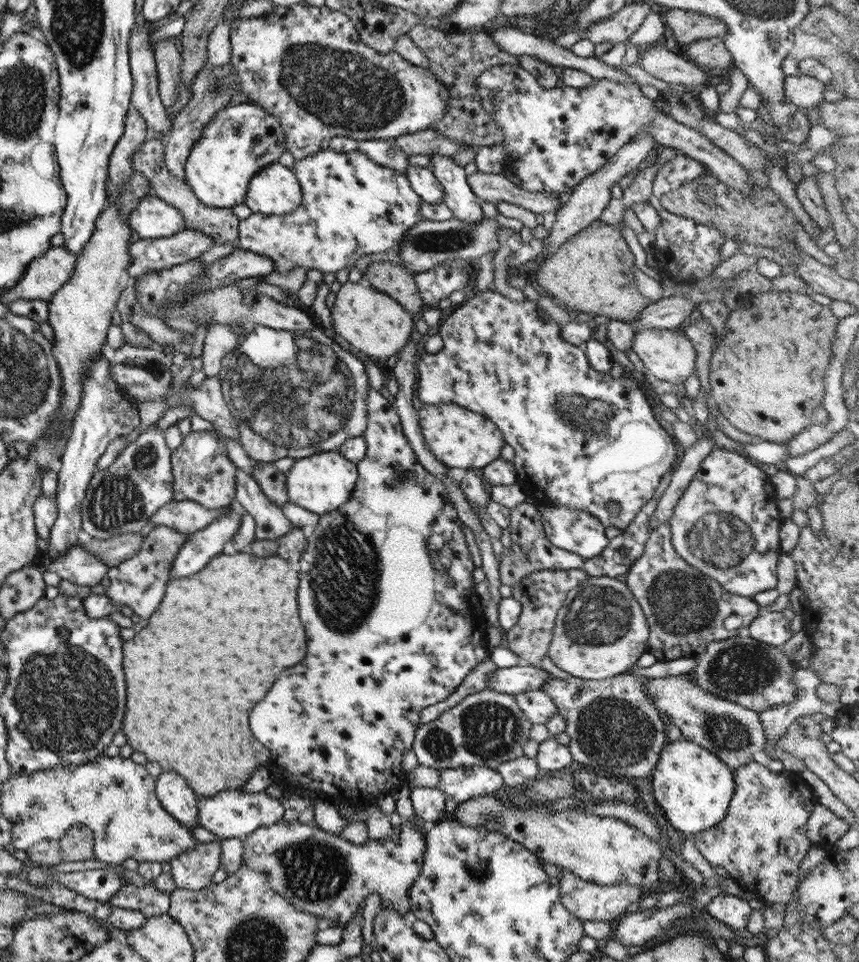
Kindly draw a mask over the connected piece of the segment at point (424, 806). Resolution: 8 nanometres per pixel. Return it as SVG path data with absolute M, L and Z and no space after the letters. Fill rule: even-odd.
M411 787L409 796L414 810L414 816L424 820L427 826L444 819L443 814L445 812L443 804L445 796L437 787Z

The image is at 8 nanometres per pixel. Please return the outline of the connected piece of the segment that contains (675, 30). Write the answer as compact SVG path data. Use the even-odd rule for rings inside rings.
M669 9L667 10L667 13L665 13L665 24L667 28L671 30L671 34L673 34L676 41L682 46L686 46L691 42L703 38L725 38L723 28L720 26L721 22L722 20L716 19L715 17L683 9Z

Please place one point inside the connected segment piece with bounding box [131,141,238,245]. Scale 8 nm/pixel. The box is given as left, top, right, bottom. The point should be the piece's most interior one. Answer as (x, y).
(220, 224)

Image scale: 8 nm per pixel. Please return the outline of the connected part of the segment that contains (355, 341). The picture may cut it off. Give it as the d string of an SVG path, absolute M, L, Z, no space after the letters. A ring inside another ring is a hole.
M345 282L335 293L330 308L332 330L345 347L362 356L389 358L409 340L413 331L413 317L390 296L373 287Z

